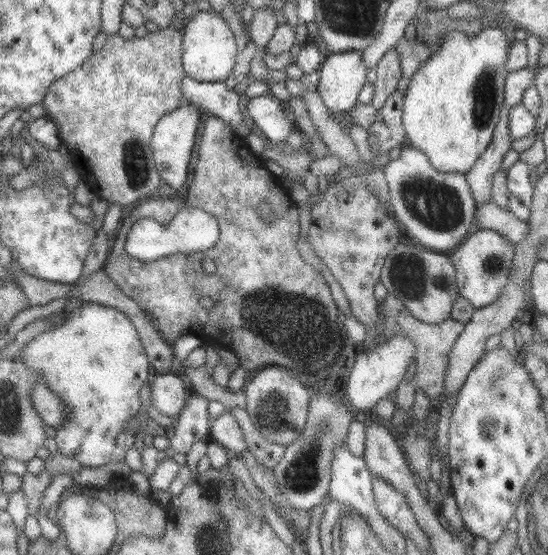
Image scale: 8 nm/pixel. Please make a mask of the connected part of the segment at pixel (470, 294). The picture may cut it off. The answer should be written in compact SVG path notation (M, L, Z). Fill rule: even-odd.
M473 229L465 241L450 256L456 267L456 284L461 297L465 297L474 309L484 308L493 303L508 284L515 248L500 233L491 230Z

